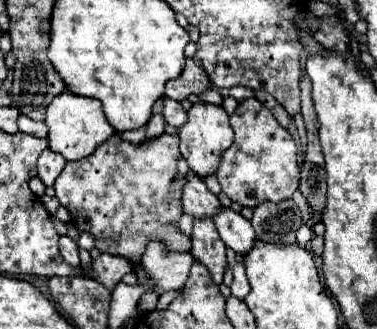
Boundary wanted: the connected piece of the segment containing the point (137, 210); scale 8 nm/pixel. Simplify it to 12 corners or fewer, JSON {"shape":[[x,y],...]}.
{"shape":[[117,134],[67,162],[55,196],[95,248],[189,252],[179,138]]}

